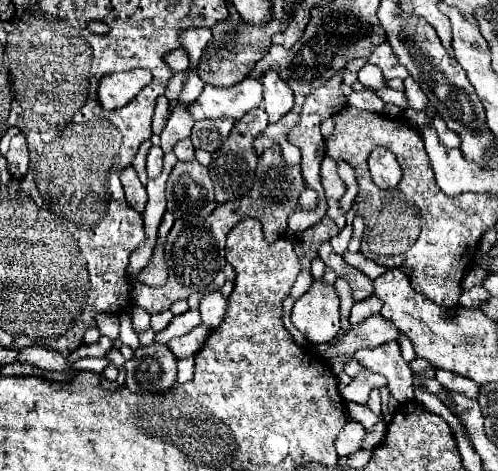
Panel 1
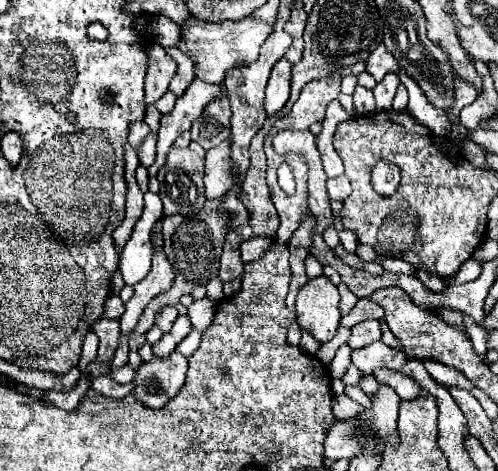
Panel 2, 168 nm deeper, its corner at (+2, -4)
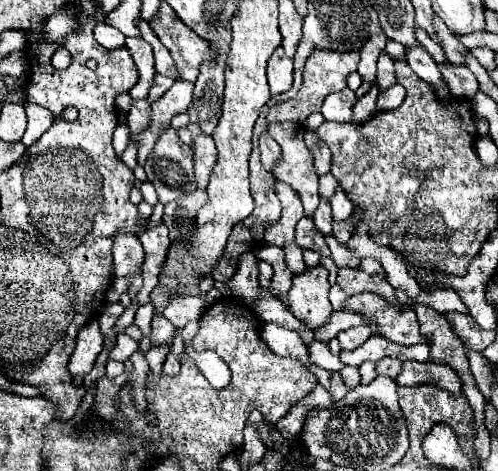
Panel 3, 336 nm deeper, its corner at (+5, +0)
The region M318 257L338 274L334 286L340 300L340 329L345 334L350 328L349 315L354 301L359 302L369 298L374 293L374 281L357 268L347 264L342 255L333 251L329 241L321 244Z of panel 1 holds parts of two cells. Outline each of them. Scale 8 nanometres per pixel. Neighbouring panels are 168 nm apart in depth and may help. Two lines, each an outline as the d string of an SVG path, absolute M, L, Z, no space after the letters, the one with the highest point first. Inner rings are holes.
M329 241L321 244L318 250L318 257L326 266L332 268L338 274L338 277L347 281L351 286L354 301L366 300L374 293L374 281L365 276L360 270L357 270L357 268L347 264L342 255L333 251Z
M338 277L334 286L340 300L340 329L342 329L345 334L350 328L349 315L353 307L354 296L351 291L351 286L349 286L345 279Z

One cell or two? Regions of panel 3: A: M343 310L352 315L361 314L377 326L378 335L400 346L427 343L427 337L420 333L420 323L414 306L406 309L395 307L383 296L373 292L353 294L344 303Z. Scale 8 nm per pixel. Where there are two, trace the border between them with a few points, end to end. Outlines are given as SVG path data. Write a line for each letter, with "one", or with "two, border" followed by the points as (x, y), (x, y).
A: one

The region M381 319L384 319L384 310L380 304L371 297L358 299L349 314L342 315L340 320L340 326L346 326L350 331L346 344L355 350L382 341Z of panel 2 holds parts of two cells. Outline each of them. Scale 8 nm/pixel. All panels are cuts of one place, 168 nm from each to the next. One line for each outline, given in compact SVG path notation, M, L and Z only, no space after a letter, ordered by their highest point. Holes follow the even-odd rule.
M371 297L358 299L357 304L349 311L349 314L342 315L340 326L346 326L347 329L364 322L364 320L379 320L384 319L384 310L380 304L376 304Z
M369 319L350 328L350 337L346 344L352 350L365 348L375 341L382 341L381 323L379 320Z

